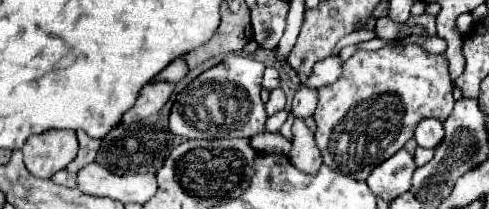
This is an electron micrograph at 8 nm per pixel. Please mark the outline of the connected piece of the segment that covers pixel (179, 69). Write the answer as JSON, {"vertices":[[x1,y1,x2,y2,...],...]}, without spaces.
{"vertices":[[178,58,178,60,170,62,170,66,166,66,166,70,162,70,158,74,158,78,154,78,154,80,166,80,166,82,174,82,176,84,176,82,184,80,188,76,188,72,190,72,190,68,186,66,186,62,182,58]]}

